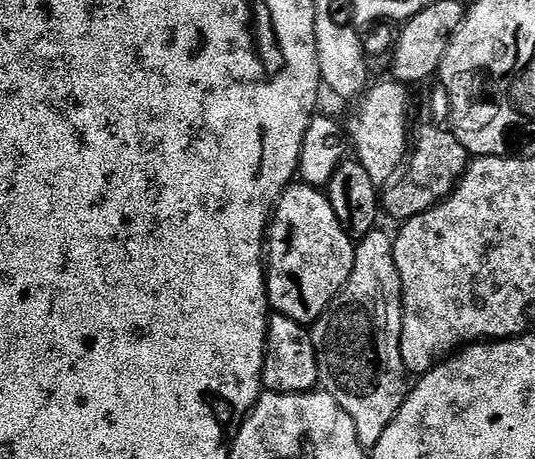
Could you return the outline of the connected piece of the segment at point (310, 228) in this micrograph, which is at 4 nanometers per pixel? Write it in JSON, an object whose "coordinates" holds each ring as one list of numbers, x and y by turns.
{"coordinates":[[302,183,288,185,275,204,265,238,265,276,270,308,296,323,315,322,345,287,353,271,355,247,356,242,343,230,330,205,330,199,322,188]]}

